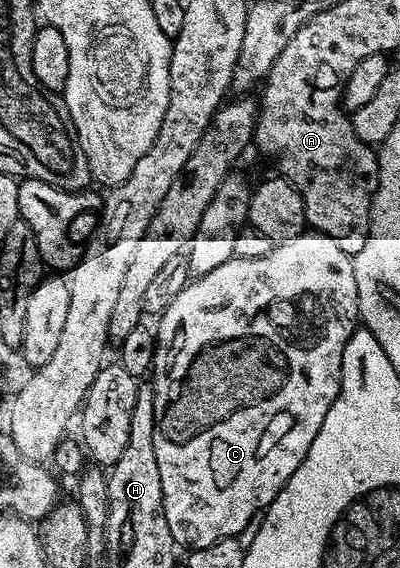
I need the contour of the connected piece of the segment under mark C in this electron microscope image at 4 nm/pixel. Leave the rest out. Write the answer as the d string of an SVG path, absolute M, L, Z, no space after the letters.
M304 233L292 239L276 242L271 251L265 253L265 257L253 257L252 259L236 259L233 257L229 261L225 261L225 265L217 265L217 269L213 269L213 273L205 273L192 278L187 287L181 289L181 293L177 293L177 297L173 297L173 305L169 305L169 309L165 309L162 315L158 316L157 323L159 323L159 327L157 326L155 331L155 365L153 368L153 376L155 375L155 380L153 380L155 388L155 432L153 433L153 445L157 449L157 470L161 472L161 493L163 494L165 521L169 521L169 533L173 537L176 548L183 549L183 547L187 547L186 549L196 551L197 549L205 549L222 539L233 539L242 536L245 525L252 523L256 516L275 500L277 493L289 481L289 477L293 477L293 473L301 465L301 461L305 461L305 453L309 453L309 445L313 445L313 437L317 437L317 433L321 429L321 421L325 421L325 413L329 413L329 409L337 397L341 377L343 376L345 345L352 333L357 329L359 322L355 260L337 246L337 241L333 241L333 237L325 237L318 233Z

